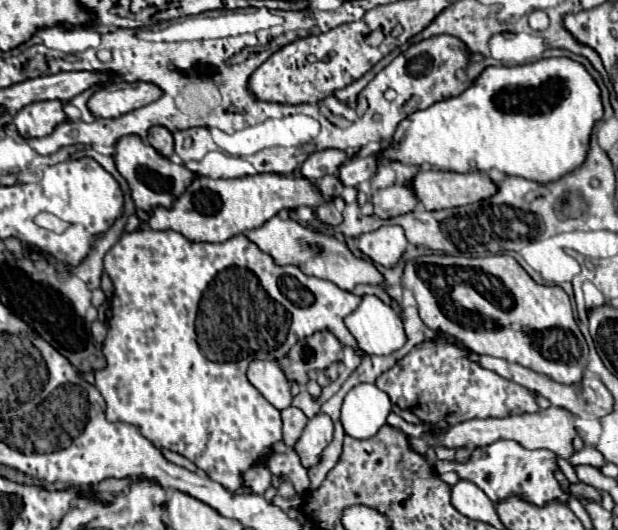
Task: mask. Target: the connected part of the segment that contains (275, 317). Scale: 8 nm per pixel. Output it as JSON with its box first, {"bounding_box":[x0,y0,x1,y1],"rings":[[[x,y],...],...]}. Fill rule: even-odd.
{"bounding_box":[95,230,363,492],"rings":[[[173,230],[131,232],[121,236],[121,240],[107,252],[105,272],[115,286],[115,296],[111,298],[113,316],[107,322],[109,332],[103,342],[103,354],[109,358],[109,368],[105,366],[95,372],[95,384],[105,398],[107,420],[137,426],[157,448],[185,456],[229,492],[237,492],[243,486],[243,474],[261,458],[267,458],[267,454],[273,452],[273,444],[281,440],[279,410],[249,384],[245,376],[249,362],[283,358],[291,348],[291,336],[297,336],[299,340],[325,328],[343,344],[353,346],[363,354],[343,324],[343,318],[357,308],[361,298],[327,280],[307,276],[297,266],[275,264],[269,254],[257,250],[257,246],[243,234],[229,238],[229,242],[195,244]],[[215,278],[225,282],[225,304],[229,304],[229,308],[239,308],[239,324],[247,324],[247,336],[243,330],[239,332],[243,350],[239,350],[239,360],[235,362],[211,362],[195,342],[199,300]]]}

